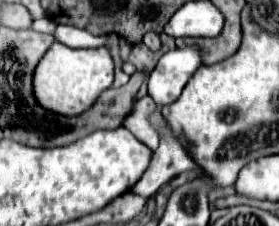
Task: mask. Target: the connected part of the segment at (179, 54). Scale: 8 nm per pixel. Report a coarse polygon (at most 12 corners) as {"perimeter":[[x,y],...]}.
{"perimeter":[[200,46],[166,52],[148,78],[158,106],[174,102],[204,64]]}

